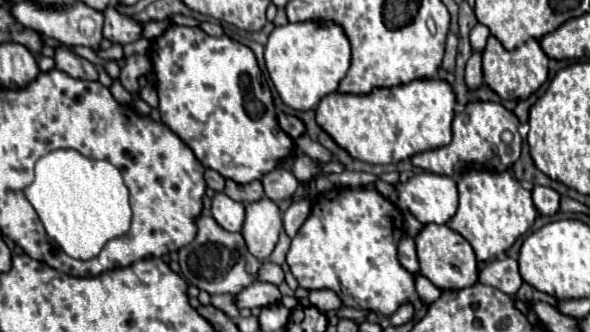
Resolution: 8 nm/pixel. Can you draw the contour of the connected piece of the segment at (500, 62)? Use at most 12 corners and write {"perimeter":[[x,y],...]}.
{"perimeter":[[495,36],[483,50],[487,86],[529,98],[547,80],[547,54],[527,40],[509,52]]}

